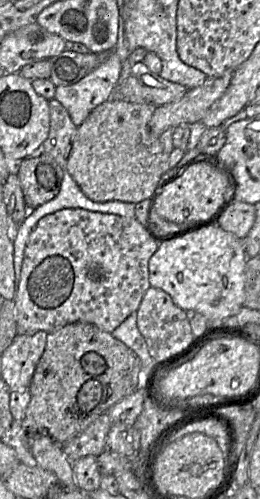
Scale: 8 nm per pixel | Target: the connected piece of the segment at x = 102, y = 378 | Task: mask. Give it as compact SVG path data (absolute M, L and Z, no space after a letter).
M71 323L47 333L44 352L29 385L31 399L21 424L28 433L46 434L63 444L138 388L142 361L111 333L90 323Z

